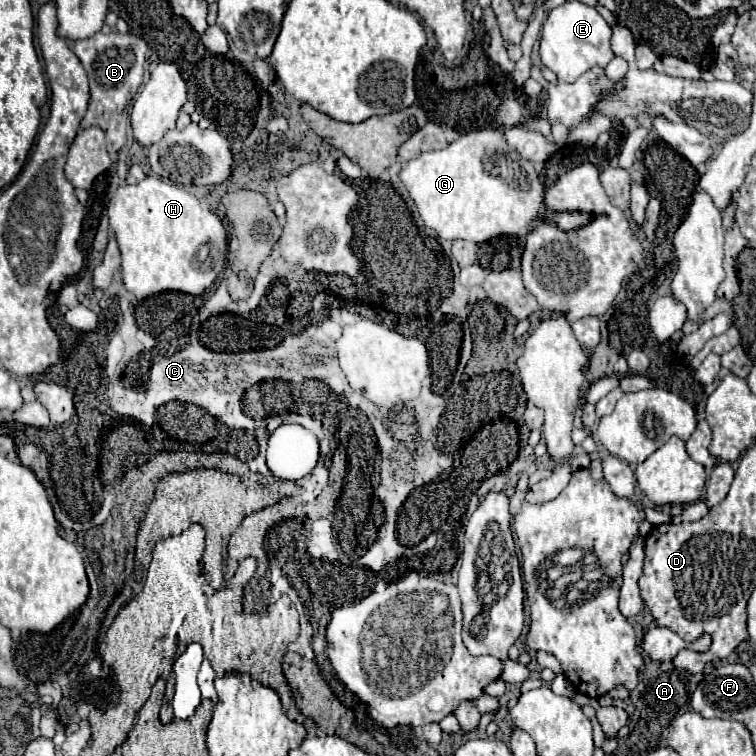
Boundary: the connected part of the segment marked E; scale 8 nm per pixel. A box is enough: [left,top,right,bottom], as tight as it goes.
[541,1,613,83]

